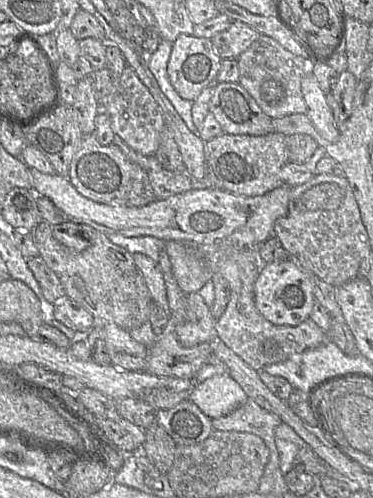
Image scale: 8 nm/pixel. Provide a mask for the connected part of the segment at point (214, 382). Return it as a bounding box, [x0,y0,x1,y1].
[189,373,247,419]

